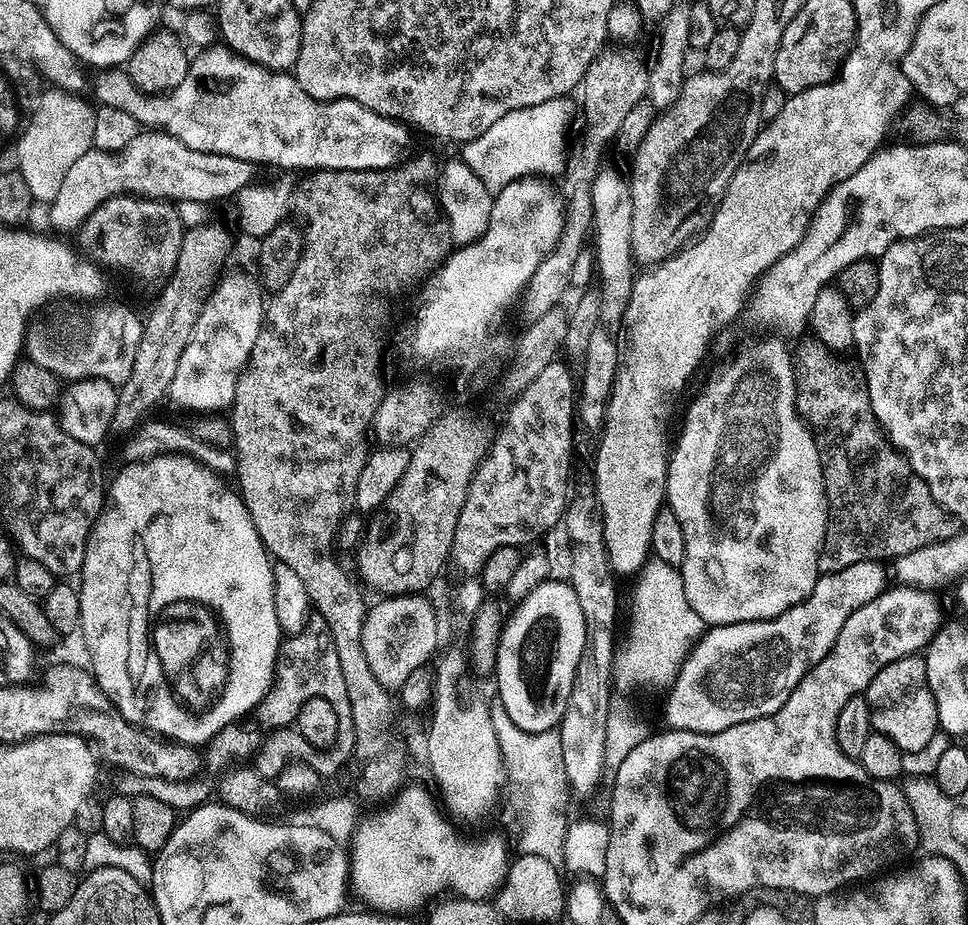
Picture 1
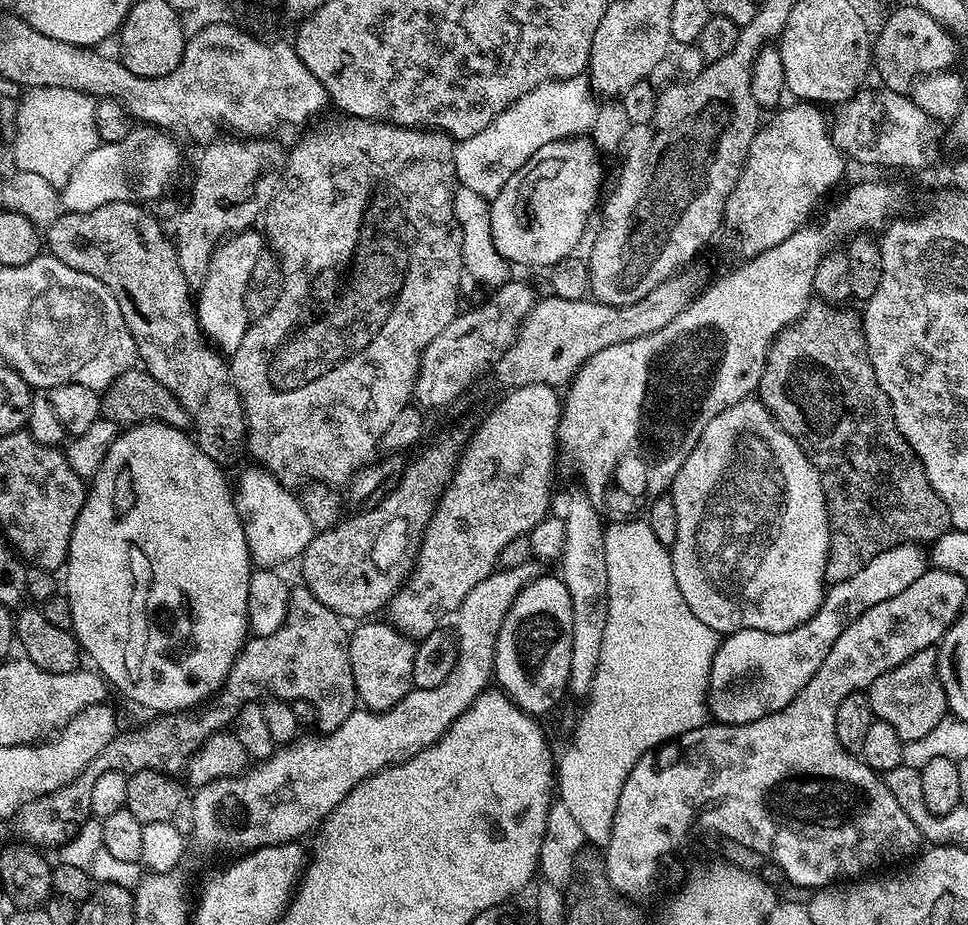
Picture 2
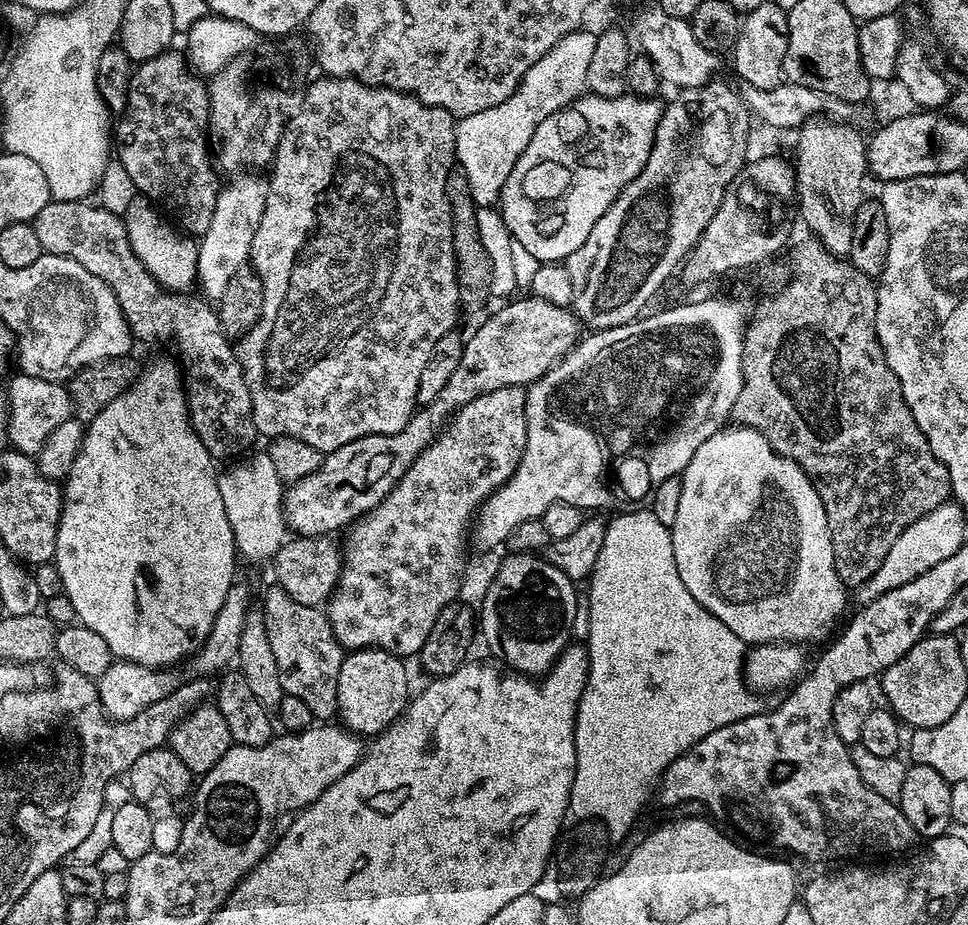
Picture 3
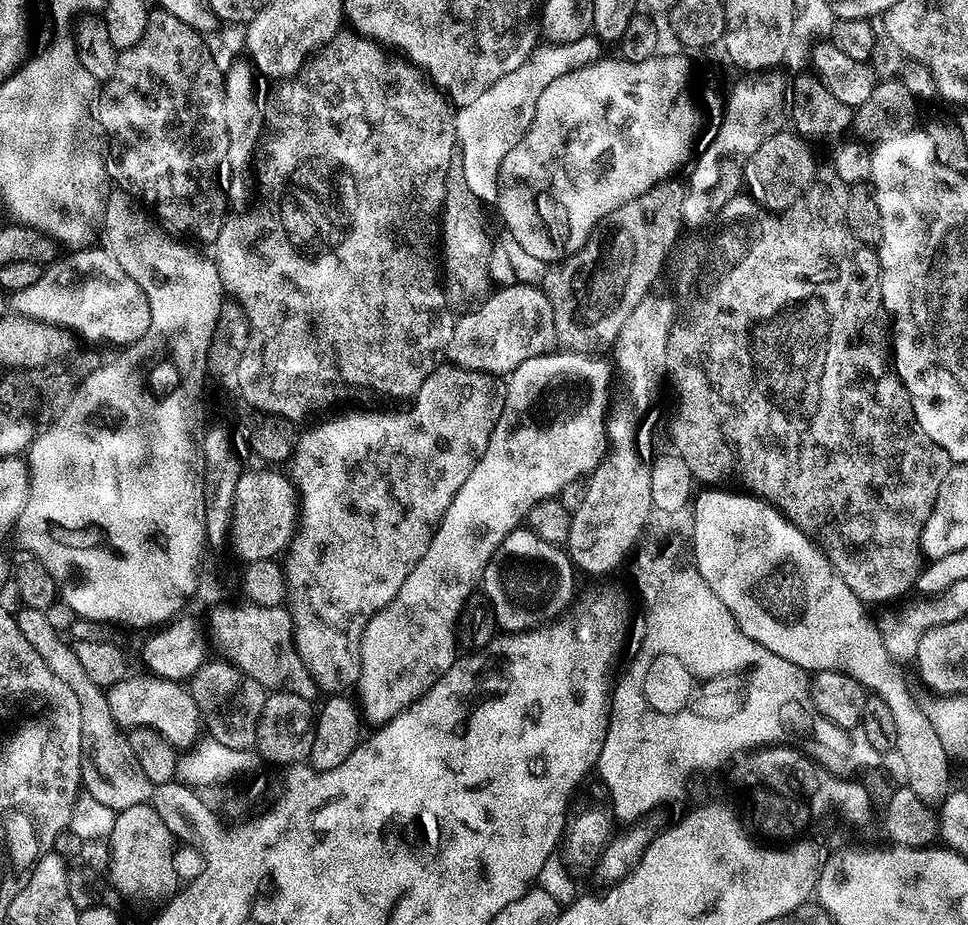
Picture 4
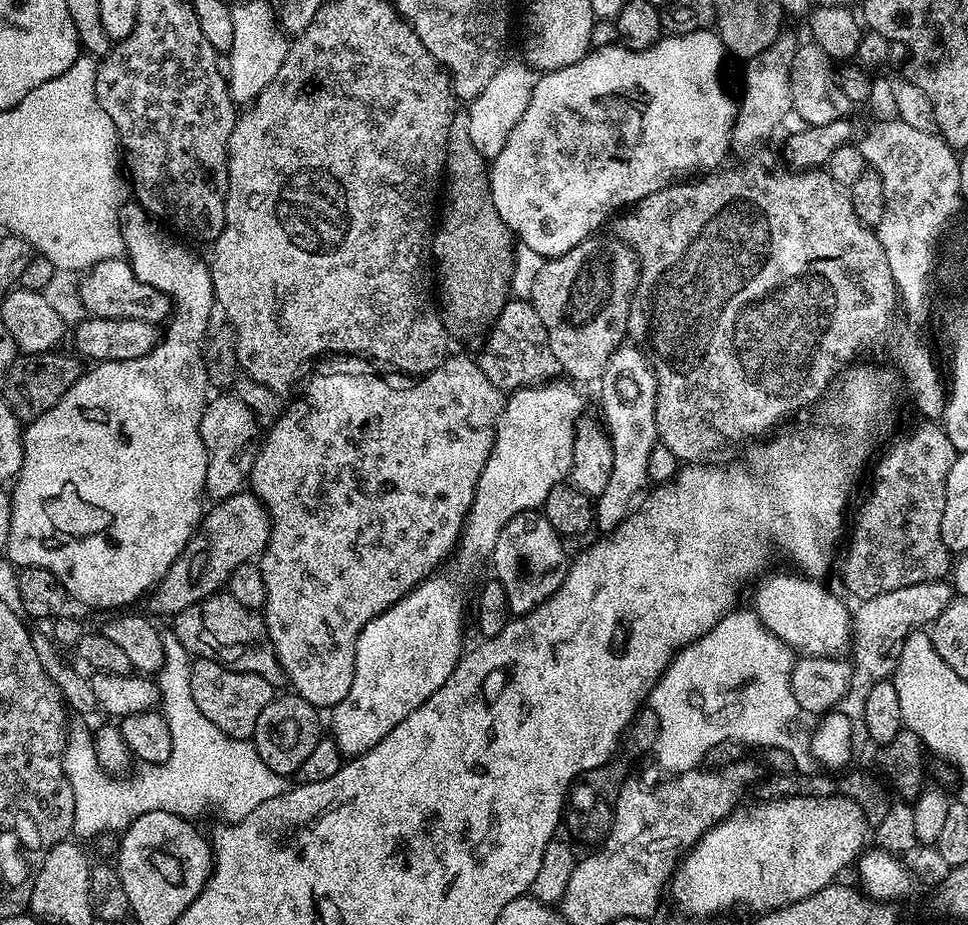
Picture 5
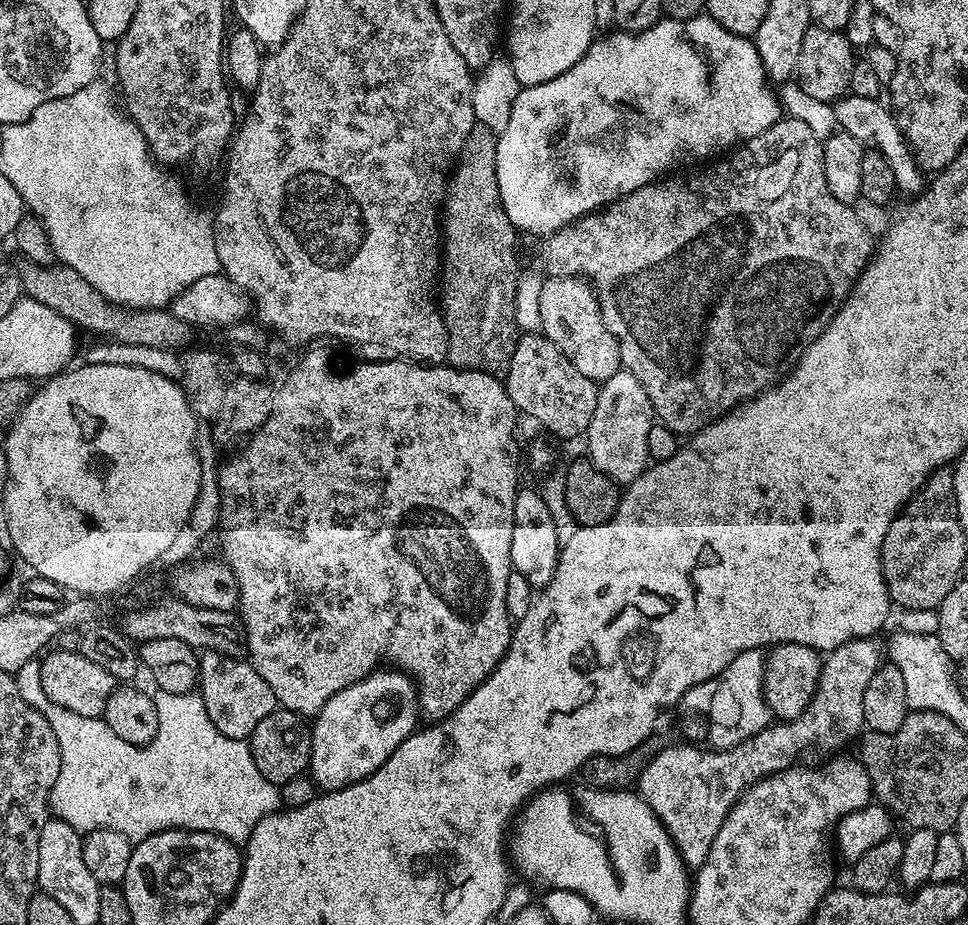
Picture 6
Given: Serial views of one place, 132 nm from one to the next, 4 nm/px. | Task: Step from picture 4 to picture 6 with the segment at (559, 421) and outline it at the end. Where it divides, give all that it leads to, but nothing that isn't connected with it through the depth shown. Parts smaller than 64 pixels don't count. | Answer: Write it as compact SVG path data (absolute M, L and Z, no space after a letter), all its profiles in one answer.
M377 670L371 672L366 678L362 678L358 682L354 682L349 688L338 690L338 694L334 694L334 698L330 698L326 702L326 706L322 706L322 710L317 712L314 717L314 723L311 725L312 734L312 756L308 759L308 768L310 769L310 779L317 789L335 790L345 788L354 782L358 782L362 778L366 778L370 774L374 774L374 770L378 770L378 766L382 766L382 762L386 762L386 758L390 758L390 754L394 754L394 750L398 750L398 746L407 736L417 731L416 716L418 717L418 701L416 699L416 686L411 676L404 675L399 670Z

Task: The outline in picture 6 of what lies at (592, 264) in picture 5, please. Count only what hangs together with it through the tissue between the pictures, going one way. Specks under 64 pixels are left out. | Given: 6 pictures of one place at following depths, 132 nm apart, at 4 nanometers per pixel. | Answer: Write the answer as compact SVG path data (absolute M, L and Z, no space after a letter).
M548 276L545 284L538 288L538 310L542 334L563 354L578 370L578 374L586 374L586 378L603 382L615 372L621 371L618 342L610 330L606 330L606 322L602 322L602 314L598 306L596 289L587 280L578 276Z

